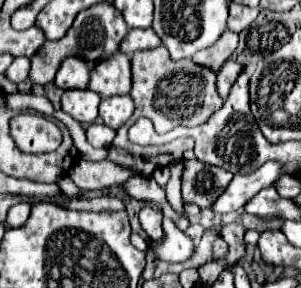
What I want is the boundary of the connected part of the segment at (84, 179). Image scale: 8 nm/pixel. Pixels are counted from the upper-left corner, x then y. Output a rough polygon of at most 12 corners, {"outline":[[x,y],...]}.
{"outline":[[78,159],[68,175],[86,191],[126,183],[134,171]]}

